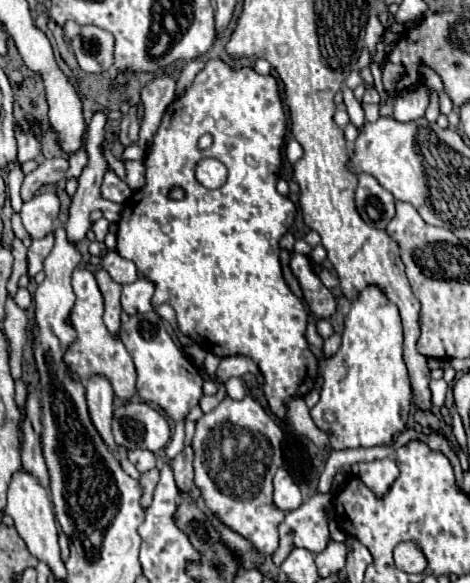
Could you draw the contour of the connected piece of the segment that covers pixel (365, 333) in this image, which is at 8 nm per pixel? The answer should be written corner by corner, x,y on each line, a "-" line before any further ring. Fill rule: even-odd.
370,284
352,300
344,320
342,346
334,356
322,356
323,340
319,337
316,325
309,322
306,340
312,354
318,358
318,370
324,378
320,400
310,410
314,424
328,432
332,450
390,444
404,430
412,400
412,384
402,356
404,330
398,306
388,300
378,284
-
326,408
338,414
334,424
322,420
322,410

